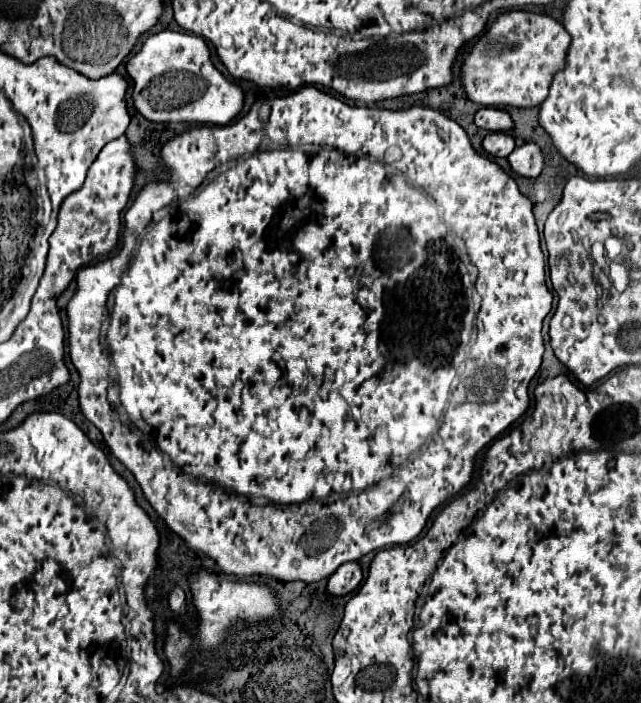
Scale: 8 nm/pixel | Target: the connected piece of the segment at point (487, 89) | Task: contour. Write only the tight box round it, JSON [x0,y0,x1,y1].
[460,10,570,108]

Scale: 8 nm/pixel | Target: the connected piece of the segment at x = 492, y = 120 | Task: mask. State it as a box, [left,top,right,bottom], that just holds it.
[474,108,512,132]

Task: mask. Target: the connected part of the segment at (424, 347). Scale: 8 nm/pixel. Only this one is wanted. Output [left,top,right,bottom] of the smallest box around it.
[66,86,552,582]

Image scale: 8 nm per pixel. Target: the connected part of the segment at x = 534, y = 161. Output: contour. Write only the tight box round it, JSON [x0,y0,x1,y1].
[508,144,544,178]

